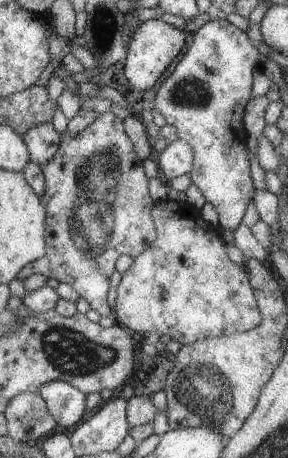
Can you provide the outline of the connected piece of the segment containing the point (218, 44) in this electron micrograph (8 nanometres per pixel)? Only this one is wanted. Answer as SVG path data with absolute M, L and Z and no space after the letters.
M225 19L210 21L195 34L189 52L175 66L173 74L161 84L155 97L154 112L161 114L167 125L175 128L179 140L193 148L193 169L188 176L194 188L200 190L207 203L217 211L219 225L227 230L236 230L243 223L247 206L255 196L243 118L247 112L247 102L253 98L253 73L259 56L262 54L253 46L246 32Z

